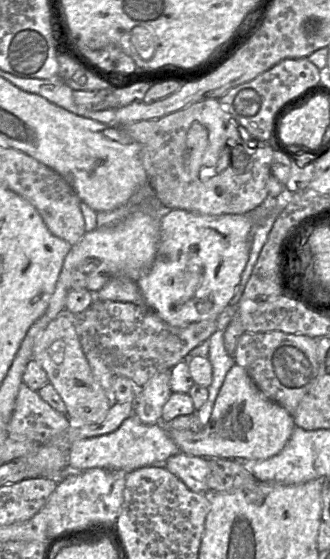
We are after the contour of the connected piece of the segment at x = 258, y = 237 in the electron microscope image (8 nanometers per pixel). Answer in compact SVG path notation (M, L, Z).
M284 191L278 197L267 196L266 199L256 208L248 213L253 223L253 242L248 262L241 274L240 282L236 287L230 306L236 306L244 292L246 284L251 276L259 254L267 241L269 232L275 219L286 206Z

